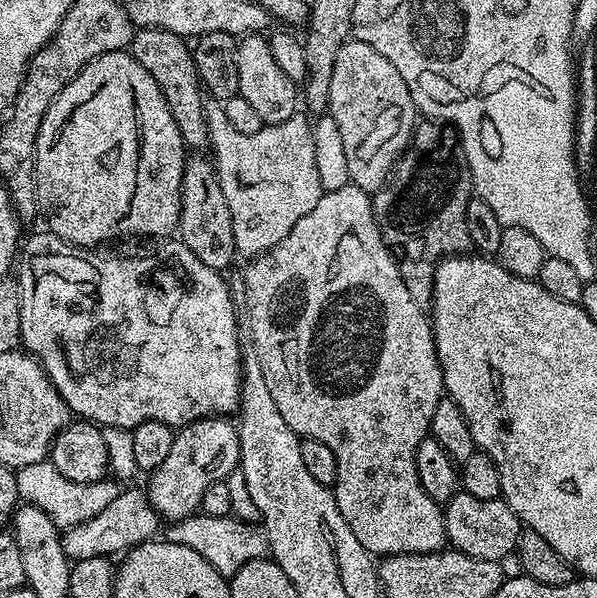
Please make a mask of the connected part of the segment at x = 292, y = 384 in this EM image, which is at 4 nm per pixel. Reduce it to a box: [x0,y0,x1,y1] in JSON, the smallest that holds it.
[241,184,447,558]

